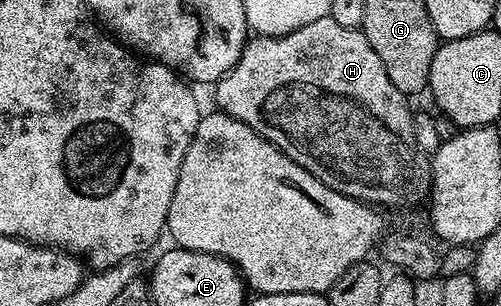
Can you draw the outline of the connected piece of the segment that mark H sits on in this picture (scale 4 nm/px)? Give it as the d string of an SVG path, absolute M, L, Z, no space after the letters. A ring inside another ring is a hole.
M329 16L289 34L249 37L241 58L214 89L223 113L254 128L322 184L377 208L412 206L429 197L432 167L429 155L422 153L414 140L413 107L408 107L406 95L390 84L386 67L378 60L378 52L370 48L363 29L342 28Z

